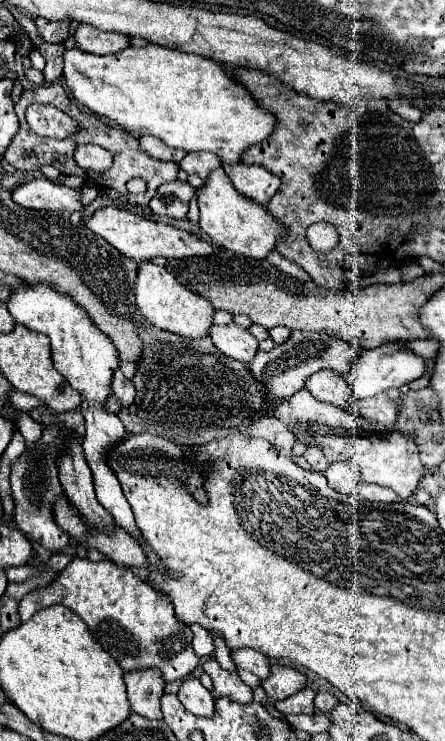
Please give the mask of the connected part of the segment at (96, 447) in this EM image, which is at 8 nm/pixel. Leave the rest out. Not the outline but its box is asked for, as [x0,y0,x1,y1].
[6,283,142,543]

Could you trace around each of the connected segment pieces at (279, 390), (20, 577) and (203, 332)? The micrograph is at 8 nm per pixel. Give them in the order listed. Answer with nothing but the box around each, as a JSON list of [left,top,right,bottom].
[[248,331,362,399],[6,565,34,581],[136,261,216,339]]

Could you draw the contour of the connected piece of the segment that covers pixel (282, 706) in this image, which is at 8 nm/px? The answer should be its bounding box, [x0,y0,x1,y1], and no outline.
[276,687,314,715]

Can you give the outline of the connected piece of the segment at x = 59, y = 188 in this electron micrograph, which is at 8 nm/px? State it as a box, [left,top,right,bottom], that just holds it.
[12,179,84,213]

